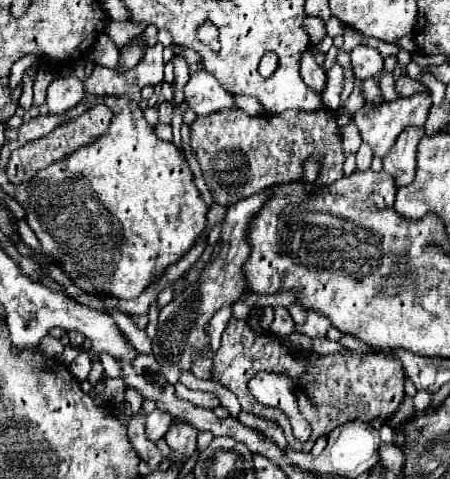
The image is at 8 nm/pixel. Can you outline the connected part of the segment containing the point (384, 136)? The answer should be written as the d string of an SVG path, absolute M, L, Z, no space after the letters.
M413 94L385 104L377 112L357 112L355 126L365 144L373 150L373 156L383 158L395 144L397 136L407 126L423 126L431 108L429 94Z

